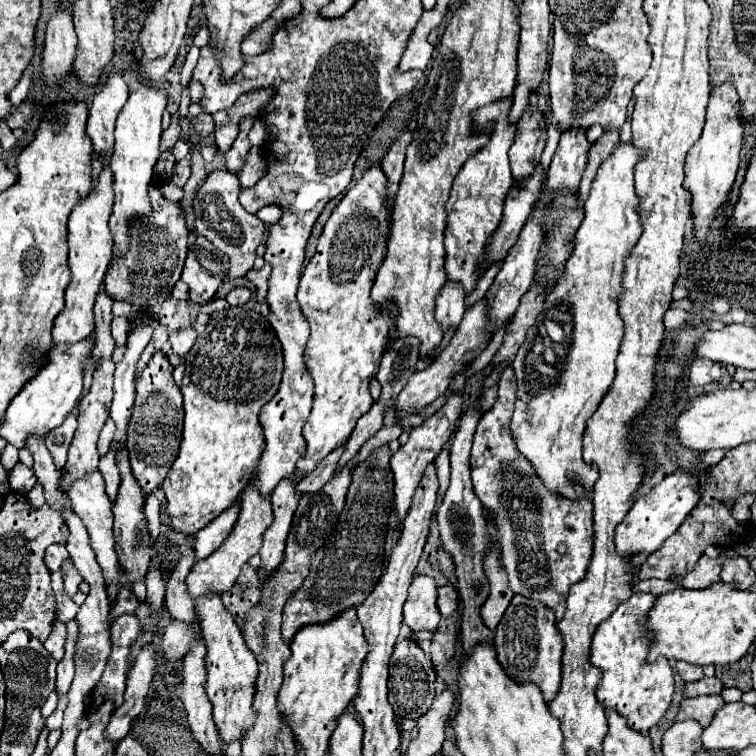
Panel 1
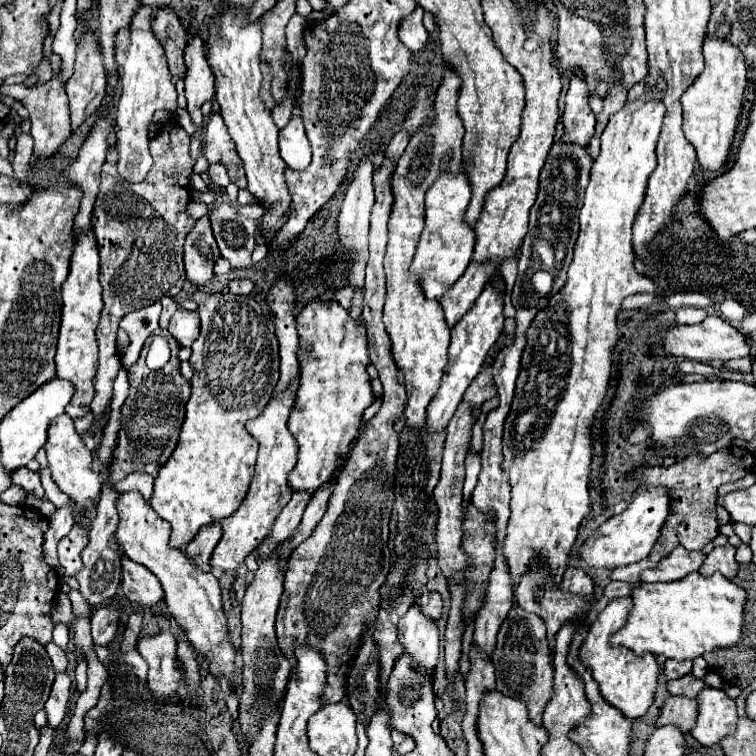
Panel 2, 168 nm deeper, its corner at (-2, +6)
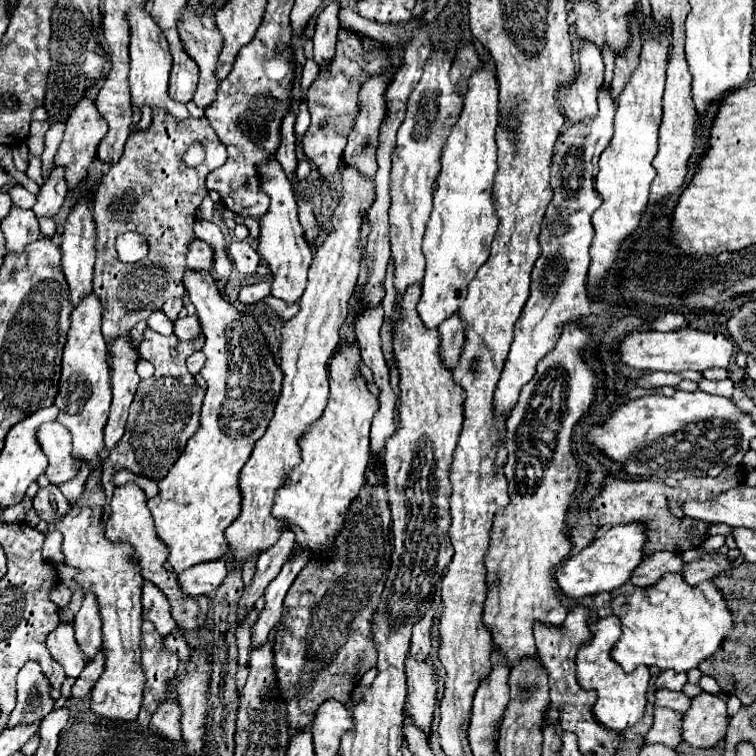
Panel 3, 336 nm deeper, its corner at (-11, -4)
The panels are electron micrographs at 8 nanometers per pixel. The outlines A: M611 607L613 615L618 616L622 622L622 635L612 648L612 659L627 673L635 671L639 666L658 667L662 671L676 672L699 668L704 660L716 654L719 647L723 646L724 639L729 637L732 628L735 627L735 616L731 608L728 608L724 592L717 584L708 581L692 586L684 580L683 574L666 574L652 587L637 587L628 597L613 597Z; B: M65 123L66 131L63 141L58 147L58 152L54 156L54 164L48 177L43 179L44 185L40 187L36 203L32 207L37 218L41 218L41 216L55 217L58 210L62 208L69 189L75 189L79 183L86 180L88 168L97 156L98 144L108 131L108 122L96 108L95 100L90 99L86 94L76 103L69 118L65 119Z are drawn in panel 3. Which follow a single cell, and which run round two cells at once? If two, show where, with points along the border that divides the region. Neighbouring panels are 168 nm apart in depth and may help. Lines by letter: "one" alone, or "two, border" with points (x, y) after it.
A: one
B: two, border (54, 164), (60, 164), (64, 168), (64, 177), (69, 188)

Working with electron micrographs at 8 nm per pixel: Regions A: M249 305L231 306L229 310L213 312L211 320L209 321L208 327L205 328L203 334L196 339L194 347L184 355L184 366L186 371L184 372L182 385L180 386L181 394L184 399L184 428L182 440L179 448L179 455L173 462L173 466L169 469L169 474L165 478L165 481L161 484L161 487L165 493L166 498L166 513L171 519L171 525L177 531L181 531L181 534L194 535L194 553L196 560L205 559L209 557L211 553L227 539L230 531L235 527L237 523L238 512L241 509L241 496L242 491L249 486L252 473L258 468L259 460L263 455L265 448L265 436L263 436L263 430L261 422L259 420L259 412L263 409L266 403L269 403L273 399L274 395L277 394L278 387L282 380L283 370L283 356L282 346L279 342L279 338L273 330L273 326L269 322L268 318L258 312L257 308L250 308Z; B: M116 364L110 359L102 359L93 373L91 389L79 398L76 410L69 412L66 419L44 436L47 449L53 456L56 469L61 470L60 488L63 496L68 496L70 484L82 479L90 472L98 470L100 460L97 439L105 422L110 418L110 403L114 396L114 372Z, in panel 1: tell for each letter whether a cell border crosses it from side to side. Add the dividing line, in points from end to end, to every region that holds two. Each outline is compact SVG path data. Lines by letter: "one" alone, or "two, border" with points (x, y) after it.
A: two, border (240, 496), (222, 513), (193, 534)
B: two, border (75, 411), (77, 426), (70, 440), (67, 456), (61, 470)

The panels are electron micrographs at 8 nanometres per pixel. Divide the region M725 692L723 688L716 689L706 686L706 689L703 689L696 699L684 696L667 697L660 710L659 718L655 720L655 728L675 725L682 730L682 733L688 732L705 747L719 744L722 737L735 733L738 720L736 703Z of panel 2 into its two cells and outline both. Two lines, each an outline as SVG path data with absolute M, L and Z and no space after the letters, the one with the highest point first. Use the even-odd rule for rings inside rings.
M706 686L696 698L698 718L688 733L705 747L719 744L722 737L736 731L736 703L725 692L723 688Z
M669 696L664 701L659 718L655 720L655 728L675 725L686 734L695 726L698 718L697 700L684 696Z

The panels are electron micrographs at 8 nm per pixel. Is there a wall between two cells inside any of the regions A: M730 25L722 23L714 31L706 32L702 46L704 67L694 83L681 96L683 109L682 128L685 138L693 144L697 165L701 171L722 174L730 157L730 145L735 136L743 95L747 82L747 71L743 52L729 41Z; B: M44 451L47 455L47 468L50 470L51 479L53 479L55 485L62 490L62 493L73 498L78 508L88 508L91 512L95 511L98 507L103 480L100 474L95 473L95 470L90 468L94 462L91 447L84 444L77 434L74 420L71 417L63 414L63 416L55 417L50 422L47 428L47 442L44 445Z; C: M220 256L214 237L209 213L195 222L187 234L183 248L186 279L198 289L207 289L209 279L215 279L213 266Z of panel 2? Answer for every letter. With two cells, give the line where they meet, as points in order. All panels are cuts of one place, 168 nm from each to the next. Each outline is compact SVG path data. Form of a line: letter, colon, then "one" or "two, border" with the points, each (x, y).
A: one
B: one
C: one

